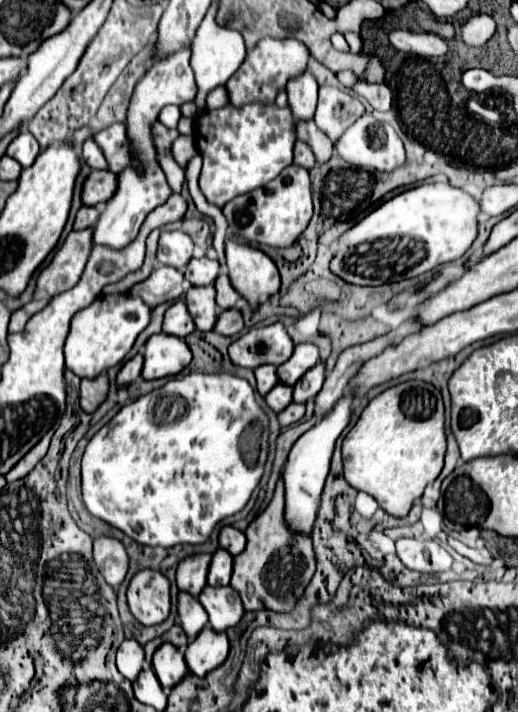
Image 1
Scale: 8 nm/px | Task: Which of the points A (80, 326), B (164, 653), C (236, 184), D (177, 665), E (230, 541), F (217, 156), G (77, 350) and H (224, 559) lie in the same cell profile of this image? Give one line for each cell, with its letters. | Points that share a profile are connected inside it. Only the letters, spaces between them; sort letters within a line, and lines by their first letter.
A G
B D
C F
E
H

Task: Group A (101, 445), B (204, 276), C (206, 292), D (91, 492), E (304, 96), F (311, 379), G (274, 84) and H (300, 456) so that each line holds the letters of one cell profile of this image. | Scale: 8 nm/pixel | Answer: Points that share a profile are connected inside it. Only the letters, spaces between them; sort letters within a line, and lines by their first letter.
A D
B
C
E
F
G
H

